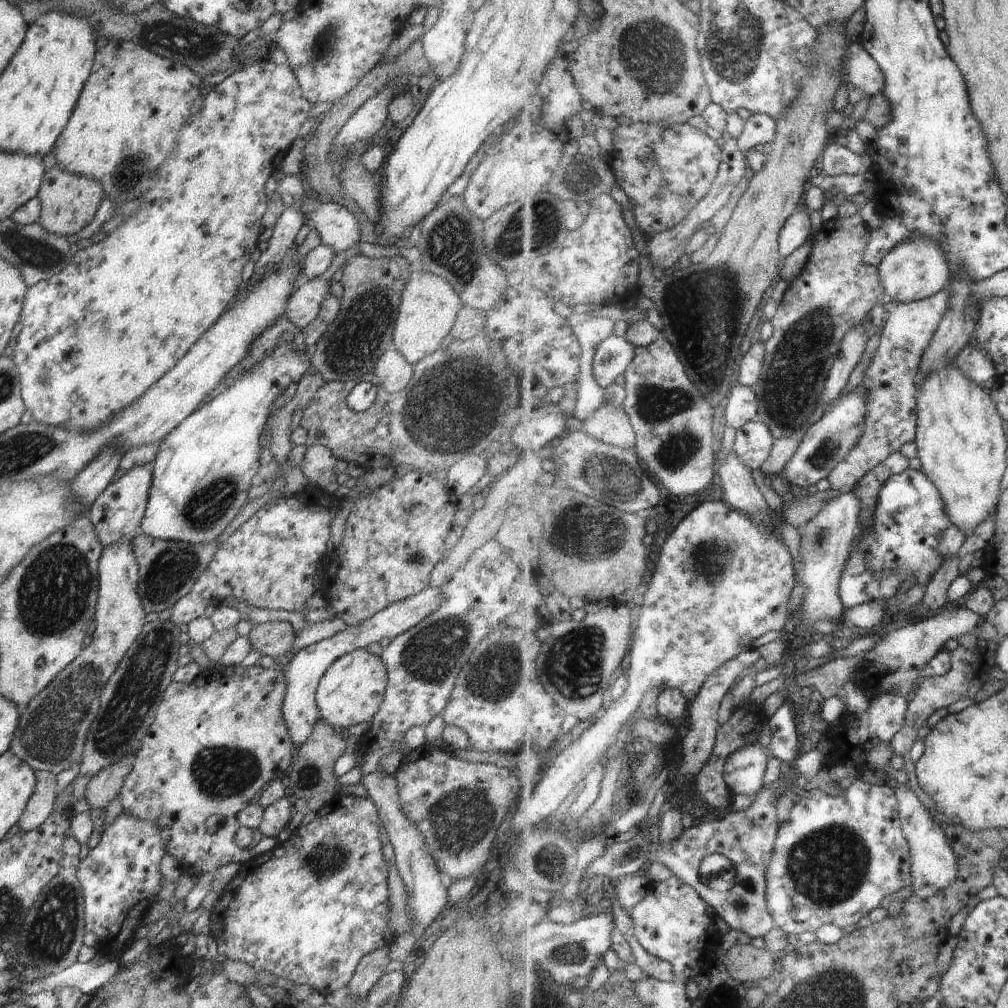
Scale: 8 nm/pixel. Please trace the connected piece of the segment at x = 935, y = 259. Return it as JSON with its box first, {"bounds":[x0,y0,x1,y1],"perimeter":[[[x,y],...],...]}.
{"bounds":[879,236,953,303],"perimeter":[[[916,236],[898,244],[879,266],[880,278],[886,288],[887,299],[897,302],[914,303],[938,294],[940,290],[951,287],[953,280],[950,260],[944,254],[942,246],[930,238]]]}

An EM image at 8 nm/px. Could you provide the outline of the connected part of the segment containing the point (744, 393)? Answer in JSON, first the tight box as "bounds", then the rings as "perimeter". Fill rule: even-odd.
{"bounds":[726,384,760,431],"perimeter":[[[738,384],[727,404],[726,422],[736,431],[759,419],[760,403],[755,388]]]}

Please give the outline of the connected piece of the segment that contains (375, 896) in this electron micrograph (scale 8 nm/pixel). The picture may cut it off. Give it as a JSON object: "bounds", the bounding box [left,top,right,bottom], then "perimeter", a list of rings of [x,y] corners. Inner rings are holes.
{"bounds":[212,793,394,996],"perimeter":[[[344,793],[337,794],[331,802],[316,812],[316,818],[306,826],[300,826],[291,836],[283,837],[276,846],[267,853],[252,857],[248,861],[240,864],[240,869],[233,880],[225,887],[219,897],[219,903],[212,911],[212,931],[224,940],[227,951],[224,958],[238,962],[244,962],[254,968],[256,973],[270,972],[275,977],[282,977],[290,980],[296,985],[308,984],[323,996],[334,994],[336,990],[344,988],[350,983],[356,966],[360,960],[380,950],[380,948],[390,948],[394,944],[394,932],[390,928],[390,900],[388,889],[388,867],[381,850],[379,842],[381,823],[376,813],[376,806],[370,798],[358,798]]]}

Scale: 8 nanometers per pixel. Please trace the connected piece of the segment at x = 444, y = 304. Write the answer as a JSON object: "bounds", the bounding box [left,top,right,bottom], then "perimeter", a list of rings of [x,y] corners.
{"bounds":[393,270,462,365],"perimeter":[[[412,270],[404,292],[401,292],[400,308],[393,334],[394,348],[411,365],[420,362],[428,354],[441,348],[442,340],[450,334],[458,311],[462,307],[461,298],[448,286],[448,282],[444,282],[444,278],[438,278],[428,272]]]}

